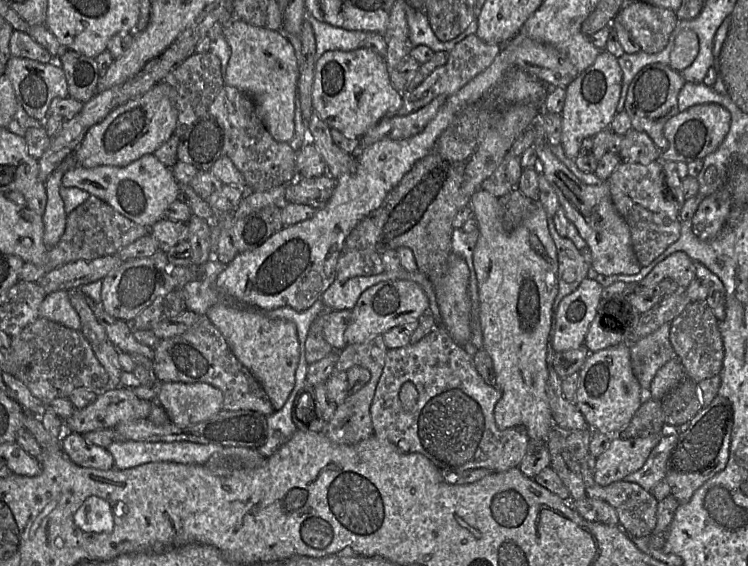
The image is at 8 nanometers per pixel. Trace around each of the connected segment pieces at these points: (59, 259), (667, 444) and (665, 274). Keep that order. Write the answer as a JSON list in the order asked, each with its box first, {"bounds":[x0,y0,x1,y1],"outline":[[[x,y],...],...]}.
[{"bounds":[19,195,149,282],"outline":[[[91,195],[67,215],[65,231],[57,245],[45,254],[44,263],[24,263],[19,273],[19,281],[38,282],[45,274],[64,264],[116,254],[148,233],[149,228],[133,222],[108,203]]]},{"bounds":[623,436,677,490],"outline":[[[659,436],[657,445],[653,448],[643,466],[627,475],[623,480],[636,483],[644,490],[651,490],[666,476],[667,460],[672,448],[674,447],[677,436]]]},{"bounds":[638,251,696,290],"outline":[[[677,251],[663,261],[658,263],[650,273],[643,278],[638,285],[645,286],[645,287],[654,287],[659,282],[665,279],[670,279],[674,281],[679,289],[685,290],[689,284],[696,278],[696,268],[695,262],[683,251]]]}]

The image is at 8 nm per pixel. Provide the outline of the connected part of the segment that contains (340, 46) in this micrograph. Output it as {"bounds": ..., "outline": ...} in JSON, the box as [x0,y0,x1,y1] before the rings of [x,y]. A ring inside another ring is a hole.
{"bounds":[306,14,370,62],"outline":[[[307,14],[306,19],[311,23],[315,34],[315,62],[327,51],[353,51],[364,47],[364,42],[370,32],[346,30],[321,22]]]}

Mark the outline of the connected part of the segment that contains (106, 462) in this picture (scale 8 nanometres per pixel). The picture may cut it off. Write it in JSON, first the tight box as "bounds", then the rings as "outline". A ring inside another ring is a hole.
{"bounds":[60,432,114,470],"outline":[[[64,432],[60,439],[60,447],[65,455],[78,466],[101,470],[109,470],[114,466],[111,453],[103,447],[88,443],[82,434]]]}

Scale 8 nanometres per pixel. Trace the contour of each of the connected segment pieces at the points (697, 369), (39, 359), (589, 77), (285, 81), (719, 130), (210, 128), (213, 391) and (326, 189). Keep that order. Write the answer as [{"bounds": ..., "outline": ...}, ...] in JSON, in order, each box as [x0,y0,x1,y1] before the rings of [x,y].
[{"bounds":[670,301,724,383],"outline":[[[706,301],[691,302],[670,323],[670,342],[676,357],[683,364],[687,378],[696,383],[720,375],[722,370],[724,346],[718,323]]]},{"bounds":[11,318,109,404],"outline":[[[37,318],[19,334],[11,337],[16,376],[44,404],[56,398],[68,398],[76,388],[104,393],[109,375],[97,359],[91,344],[81,331],[45,318]]]},{"bounds":[561,49,622,160],"outline":[[[605,49],[600,50],[594,63],[580,72],[577,77],[566,86],[564,107],[561,112],[562,128],[561,143],[565,155],[575,160],[582,141],[593,138],[604,129],[609,129],[616,112],[622,84],[622,71],[615,56]]]},{"bounds":[221,21,300,143],"outline":[[[243,21],[221,25],[231,49],[224,84],[237,88],[253,100],[257,116],[276,141],[291,143],[295,137],[295,102],[300,77],[299,62],[292,43],[282,31]]]},{"bounds":[660,103,730,163],"outline":[[[715,103],[698,104],[679,112],[665,123],[663,134],[669,142],[669,147],[662,152],[660,161],[689,163],[704,159],[719,147],[729,132],[730,124],[729,111]]]},{"bounds":[178,113,223,170],"outline":[[[209,113],[198,118],[180,137],[178,161],[207,170],[223,155],[223,129]]]},{"bounds":[156,382,223,427],"outline":[[[162,382],[156,402],[178,427],[192,426],[223,410],[222,392],[208,383]]]},{"bounds":[285,174,337,210],"outline":[[[329,174],[319,177],[298,177],[286,187],[285,202],[304,204],[318,210],[330,200],[337,180]]]}]

